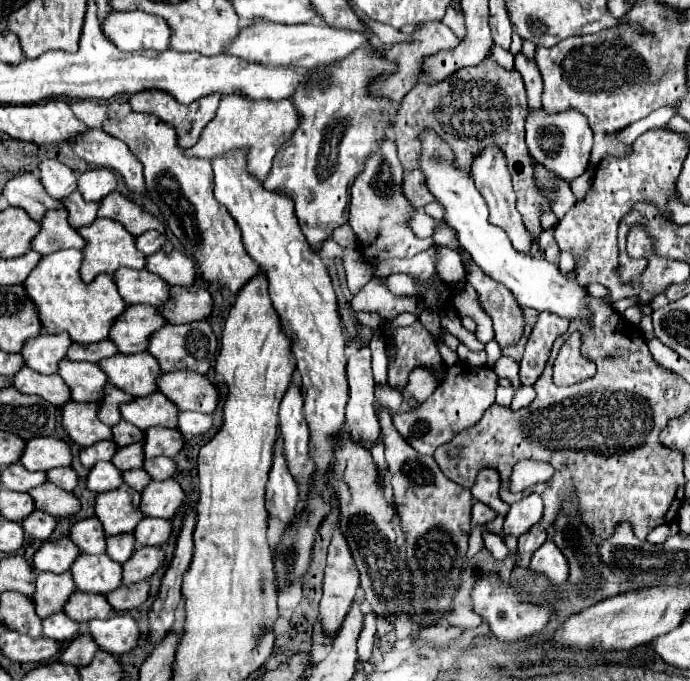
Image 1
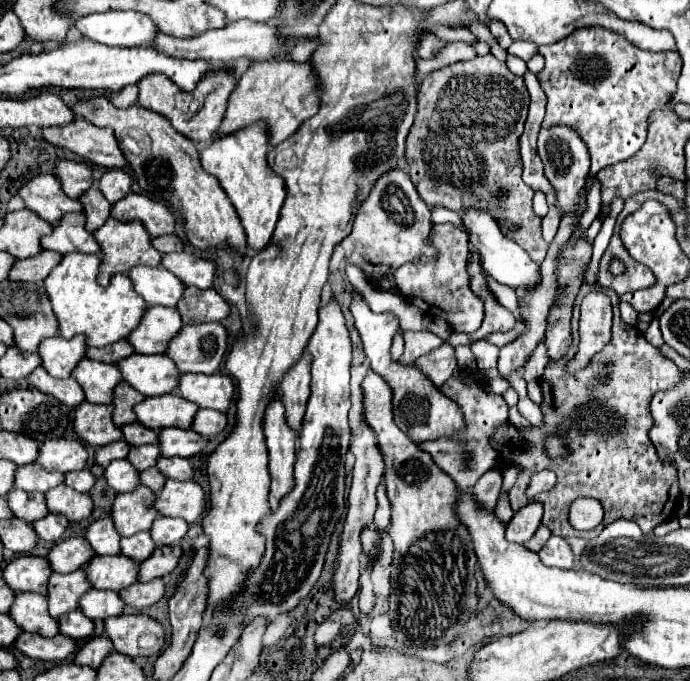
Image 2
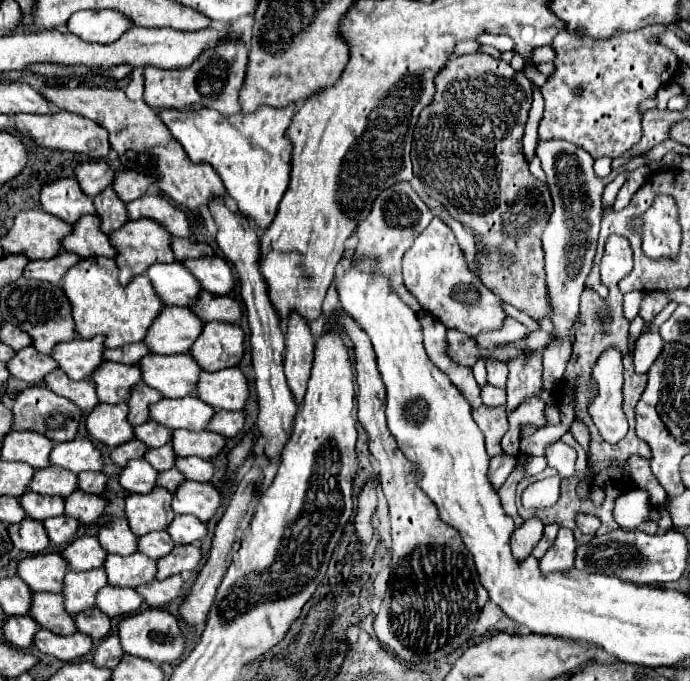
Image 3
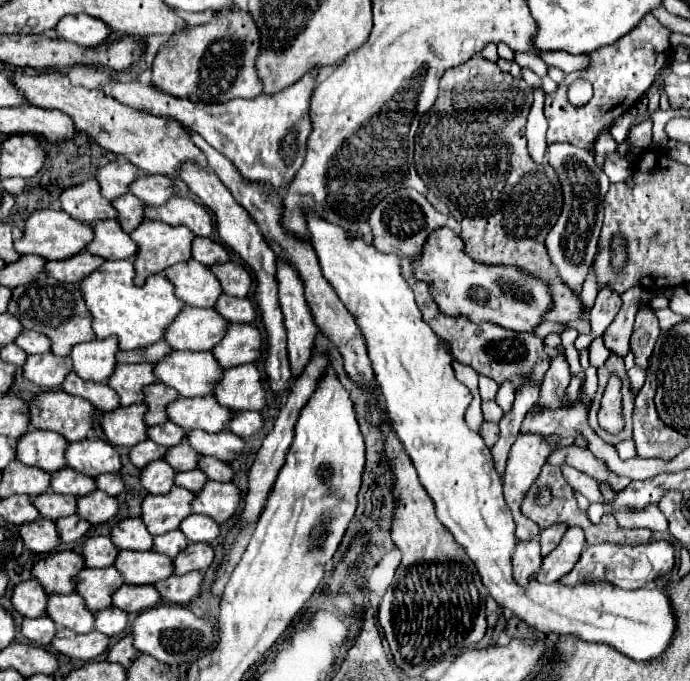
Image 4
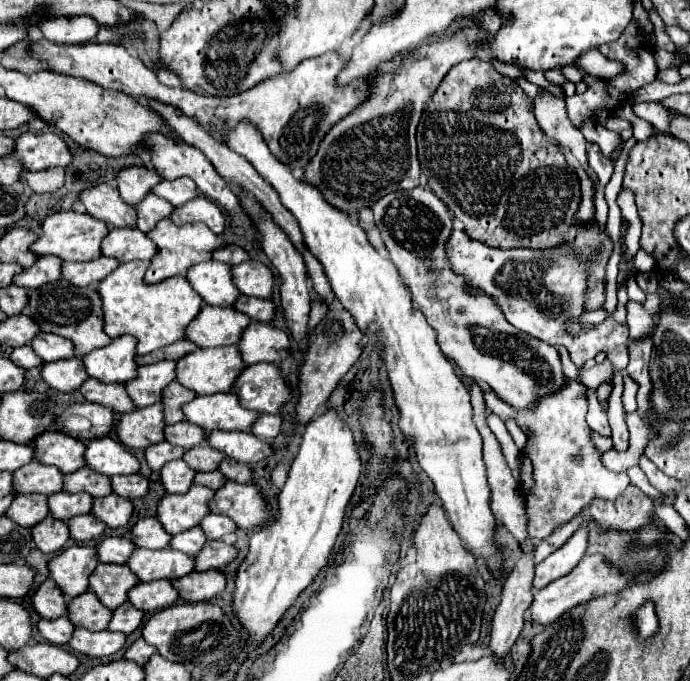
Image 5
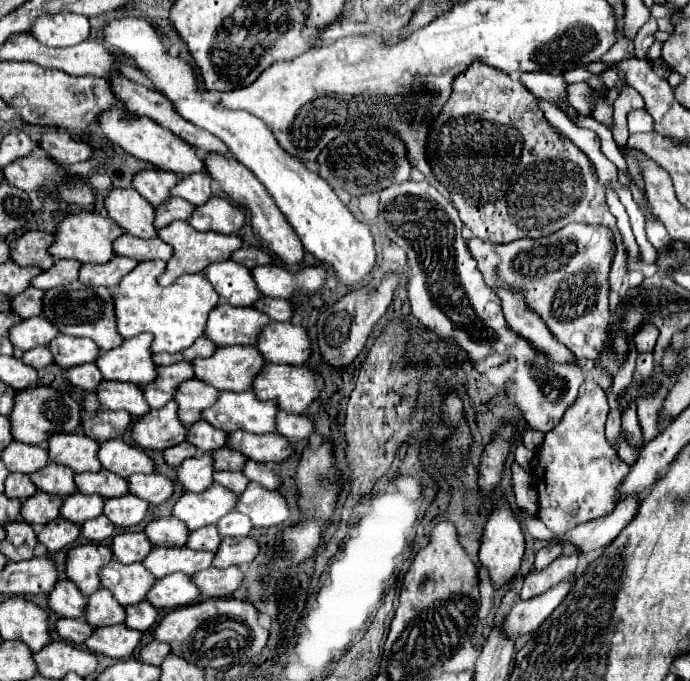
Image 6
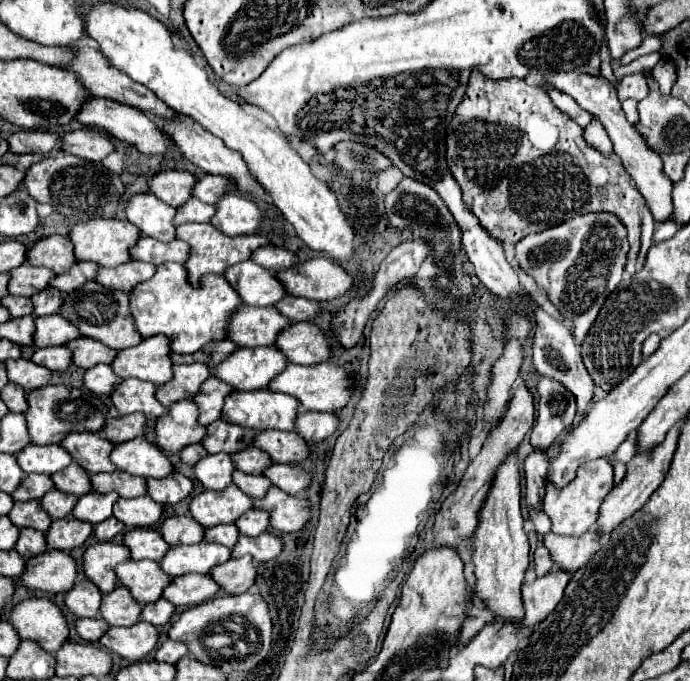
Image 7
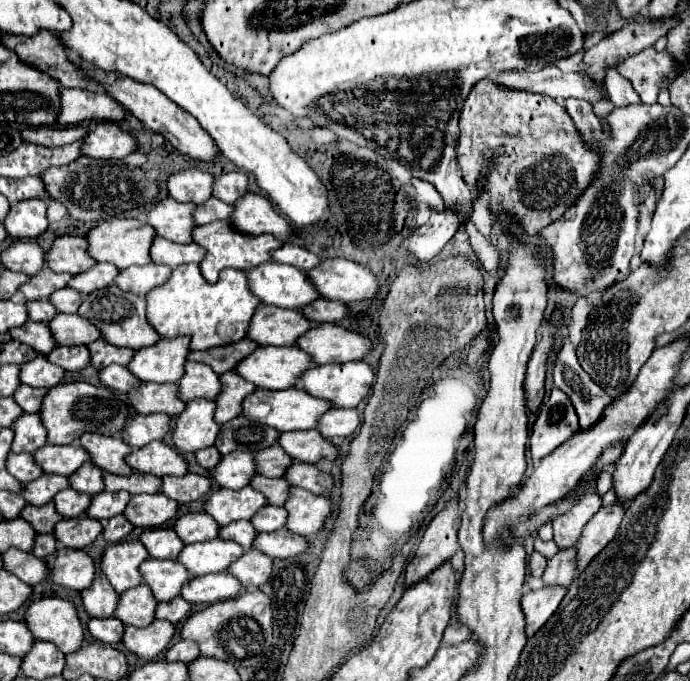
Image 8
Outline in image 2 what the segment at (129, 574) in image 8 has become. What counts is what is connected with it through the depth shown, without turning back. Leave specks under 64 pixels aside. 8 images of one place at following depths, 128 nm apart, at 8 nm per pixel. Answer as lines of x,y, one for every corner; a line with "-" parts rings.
18,556
2,570
4,582
14,592
36,592
46,594
46,582
52,574
48,560
38,556

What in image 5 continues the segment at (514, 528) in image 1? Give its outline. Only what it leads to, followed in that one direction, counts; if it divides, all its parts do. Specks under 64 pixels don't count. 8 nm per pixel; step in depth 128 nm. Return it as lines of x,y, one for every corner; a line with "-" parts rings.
524,554
504,582
500,596
502,600
492,618
492,636
490,636
490,650
502,660
508,656
510,646
518,638
524,624
524,612
532,604
530,590
534,580
534,568
536,568
534,556

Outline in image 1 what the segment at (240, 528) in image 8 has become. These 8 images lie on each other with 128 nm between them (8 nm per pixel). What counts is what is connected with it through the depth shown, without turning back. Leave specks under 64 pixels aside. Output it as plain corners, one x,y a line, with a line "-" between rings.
124,534
124,536
108,536
106,538
106,554
116,560
116,562
126,562
130,558
130,554
134,552
136,544
134,544
134,536
132,534

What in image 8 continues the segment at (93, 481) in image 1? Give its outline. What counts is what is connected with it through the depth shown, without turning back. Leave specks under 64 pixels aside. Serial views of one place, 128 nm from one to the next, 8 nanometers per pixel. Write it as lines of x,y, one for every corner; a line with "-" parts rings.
230,452
228,456
220,458
220,464
214,470
210,470
212,480
220,488
230,490
240,490
248,486
254,474
254,456
250,452

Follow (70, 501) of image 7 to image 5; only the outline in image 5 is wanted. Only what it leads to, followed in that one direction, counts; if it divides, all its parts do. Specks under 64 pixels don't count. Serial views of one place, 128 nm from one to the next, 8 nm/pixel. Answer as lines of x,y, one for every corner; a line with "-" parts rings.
16,494
6,516
20,526
32,528
50,514
46,498
48,496
40,496
40,494

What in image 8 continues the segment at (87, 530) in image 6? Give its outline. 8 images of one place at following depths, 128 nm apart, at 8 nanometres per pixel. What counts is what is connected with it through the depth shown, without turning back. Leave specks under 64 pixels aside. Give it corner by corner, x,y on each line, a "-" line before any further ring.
114,516
114,518
110,518
110,520
104,524
102,536
104,536
104,540
108,540
108,542
120,542
120,540
124,540
124,538
128,536
130,530
132,530
132,524
130,524
124,516

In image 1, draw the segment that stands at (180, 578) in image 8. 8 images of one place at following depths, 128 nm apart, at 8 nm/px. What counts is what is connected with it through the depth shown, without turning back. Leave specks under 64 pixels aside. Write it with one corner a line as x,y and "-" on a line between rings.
40,572
36,578
36,590
30,596
34,602
36,614
40,618
46,618
54,612
60,612
68,596
74,592
72,574
54,574
54,572

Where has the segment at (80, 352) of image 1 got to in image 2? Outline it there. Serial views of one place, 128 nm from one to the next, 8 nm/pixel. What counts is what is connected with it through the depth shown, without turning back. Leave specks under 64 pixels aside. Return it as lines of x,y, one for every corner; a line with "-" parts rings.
120,340
116,344
108,344
108,348
88,348
86,358
98,360
98,362
118,362
124,356
130,356
134,350
126,340

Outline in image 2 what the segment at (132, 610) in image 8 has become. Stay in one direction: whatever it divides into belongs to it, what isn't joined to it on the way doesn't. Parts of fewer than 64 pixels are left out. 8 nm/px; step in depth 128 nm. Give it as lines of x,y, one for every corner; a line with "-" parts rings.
20,592
14,598
14,604
8,612
16,624
20,624
20,630
24,632
36,632
40,636
56,636
58,624
48,614
48,602
42,594
32,592

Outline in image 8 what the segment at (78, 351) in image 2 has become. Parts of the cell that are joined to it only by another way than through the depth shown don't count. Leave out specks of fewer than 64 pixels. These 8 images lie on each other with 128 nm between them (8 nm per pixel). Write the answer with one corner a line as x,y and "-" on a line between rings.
188,336
160,338
156,344
134,352
128,370
144,382
178,382
184,374

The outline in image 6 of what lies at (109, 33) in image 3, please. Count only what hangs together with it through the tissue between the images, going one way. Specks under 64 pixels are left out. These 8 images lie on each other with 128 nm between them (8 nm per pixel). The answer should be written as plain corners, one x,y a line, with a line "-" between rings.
78,14
42,16
32,24
30,34
50,48
68,48
90,36
90,22

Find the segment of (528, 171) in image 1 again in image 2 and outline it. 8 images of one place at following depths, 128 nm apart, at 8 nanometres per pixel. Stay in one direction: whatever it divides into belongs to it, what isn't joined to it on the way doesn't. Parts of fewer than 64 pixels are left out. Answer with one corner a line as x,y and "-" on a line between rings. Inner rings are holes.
476,56
468,62
456,62
436,72
430,72
418,84
418,112
416,120
410,128
406,138
406,162
410,168
410,178
420,194
420,198
428,206
482,206
492,216
500,218
502,232
506,232
516,244
520,244
534,262
542,262
546,256
548,244
542,240
540,234
540,218
532,212
532,196
534,190
524,184
522,180
522,164
520,164
520,150
518,138
524,130
524,120
528,114
530,96
524,88
524,80
514,76
504,62
496,60
494,56
-
428,134
436,134
438,140
428,140
-
458,150
472,150
476,154
458,154
-
504,188
508,196
498,200
498,190
-
506,208
506,210
498,210

